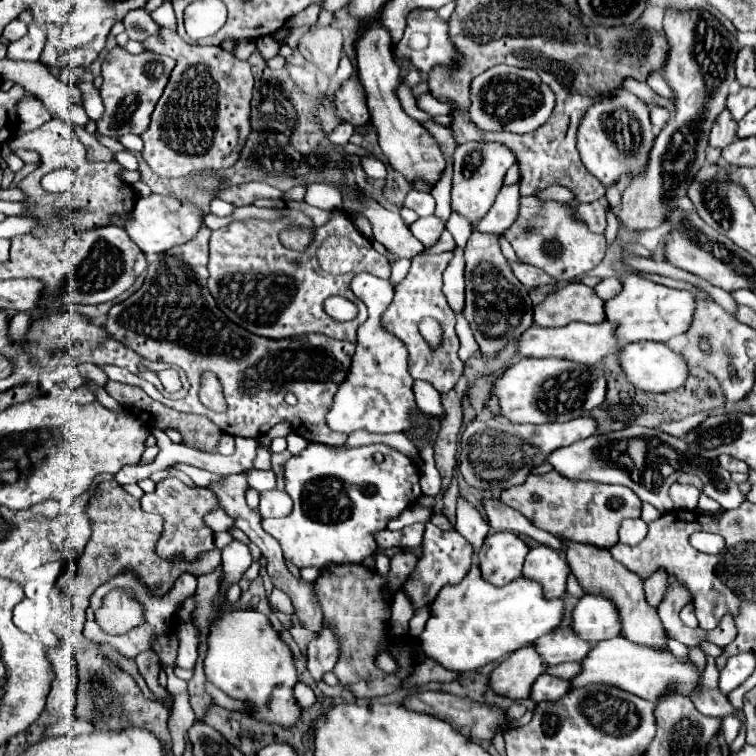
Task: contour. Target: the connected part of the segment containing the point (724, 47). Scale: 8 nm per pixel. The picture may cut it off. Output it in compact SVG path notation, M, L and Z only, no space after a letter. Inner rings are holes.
M665 8L663 28L671 44L665 64L665 78L675 92L673 102L677 114L655 138L647 170L633 174L623 190L617 218L629 232L643 232L661 226L667 214L679 206L679 200L687 194L689 184L705 162L709 130L717 114L725 108L727 88L735 80L739 42L711 12Z

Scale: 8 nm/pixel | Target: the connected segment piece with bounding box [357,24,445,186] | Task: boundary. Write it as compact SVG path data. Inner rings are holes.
M369 24L367 30L361 34L357 42L357 70L367 92L371 124L377 128L379 146L383 154L389 158L389 164L397 172L401 172L407 178L407 182L417 182L417 178L429 178L429 182L433 182L435 186L441 178L441 170L445 168L445 156L437 146L437 140L431 138L431 134L417 120L409 118L403 112L395 96L395 88L401 82L401 72L391 52L391 38L385 28Z

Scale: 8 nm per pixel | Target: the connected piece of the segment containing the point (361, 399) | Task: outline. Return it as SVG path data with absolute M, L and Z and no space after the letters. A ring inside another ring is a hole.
M357 274L351 282L351 290L353 294L363 300L367 304L369 310L369 318L365 320L365 324L361 324L357 328L357 352L353 356L353 364L349 368L349 374L345 378L345 382L341 384L341 388L337 390L335 398L333 398L333 406L327 412L325 420L327 426L333 432L343 432L343 434L351 434L353 430L369 430L369 432L377 432L388 434L394 432L404 432L411 430L415 426L415 418L411 418L411 412L415 412L415 394L413 394L413 378L409 374L409 350L405 348L405 344L395 338L393 334L389 334L381 322L385 310L389 308L389 302L393 300L393 286L389 284L389 280L381 280L377 276L371 274Z

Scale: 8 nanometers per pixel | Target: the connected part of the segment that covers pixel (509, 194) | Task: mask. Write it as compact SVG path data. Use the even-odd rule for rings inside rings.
M519 184L515 186L503 186L495 204L491 210L481 218L477 232L493 232L493 234L503 234L517 218L517 208L519 208Z

